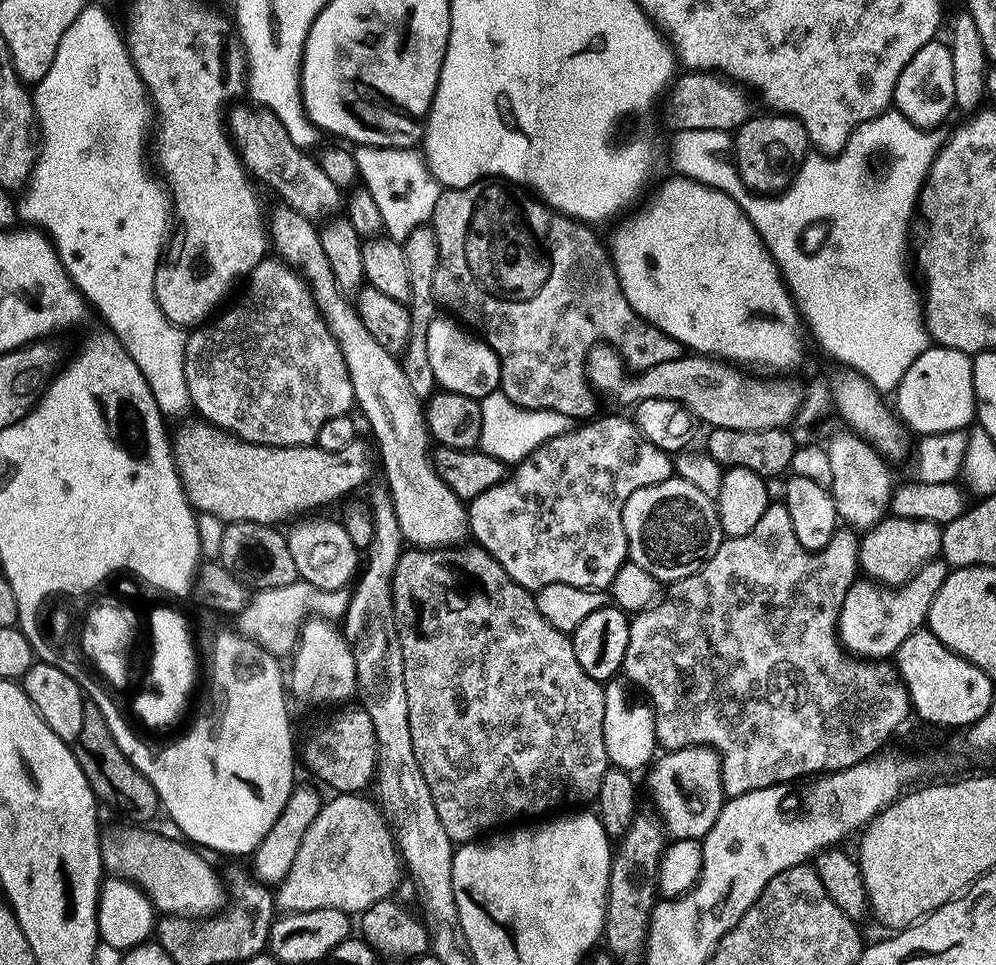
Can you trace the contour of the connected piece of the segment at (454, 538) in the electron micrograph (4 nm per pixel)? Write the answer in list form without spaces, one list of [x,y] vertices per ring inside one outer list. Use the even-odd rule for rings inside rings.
[[[285,206],[278,207],[276,213],[270,216],[270,244],[275,255],[283,260],[289,268],[296,269],[304,277],[307,285],[313,291],[316,301],[316,308],[320,315],[327,322],[327,328],[332,337],[338,342],[339,349],[342,350],[343,360],[346,362],[347,372],[350,374],[351,388],[355,394],[355,405],[361,410],[380,450],[380,460],[382,470],[386,480],[386,490],[392,502],[392,516],[396,519],[400,527],[401,537],[405,541],[409,540],[409,545],[423,548],[447,548],[456,546],[469,535],[468,531],[468,510],[465,501],[458,498],[456,494],[441,480],[437,474],[435,461],[432,457],[431,432],[428,429],[427,411],[423,399],[418,396],[410,382],[406,379],[404,367],[401,361],[381,345],[363,325],[358,318],[355,307],[344,297],[337,288],[335,278],[330,270],[330,263],[326,260],[325,251],[322,250],[320,233],[317,225],[313,221],[296,213],[293,209]]]

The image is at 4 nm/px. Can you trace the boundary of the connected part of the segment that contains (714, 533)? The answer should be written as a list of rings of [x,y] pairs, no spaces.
[[[679,478],[634,490],[634,494],[626,498],[622,526],[626,526],[628,560],[661,582],[675,582],[694,574],[726,539],[713,497]]]

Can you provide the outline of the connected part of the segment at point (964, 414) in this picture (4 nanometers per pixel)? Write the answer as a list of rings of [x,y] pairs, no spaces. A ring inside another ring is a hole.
[[[930,346],[902,378],[894,393],[895,411],[913,433],[934,435],[937,432],[967,429],[976,415],[976,395],[972,385],[972,362],[967,352]]]

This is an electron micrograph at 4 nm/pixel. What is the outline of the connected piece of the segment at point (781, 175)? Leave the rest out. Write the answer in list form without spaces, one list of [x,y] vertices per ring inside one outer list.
[[[783,114],[753,115],[734,133],[734,159],[736,169],[749,192],[779,194],[792,183],[797,168],[809,155],[810,141],[806,126],[793,116]]]

